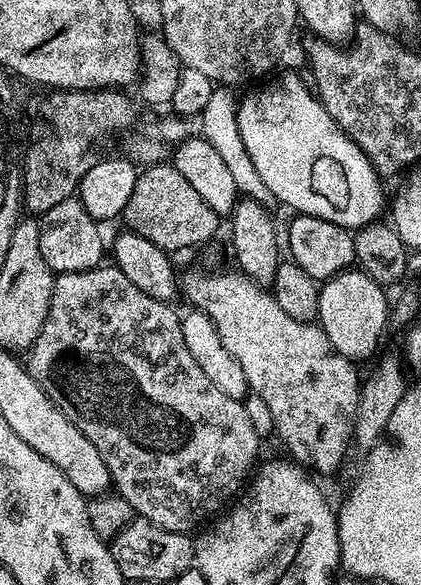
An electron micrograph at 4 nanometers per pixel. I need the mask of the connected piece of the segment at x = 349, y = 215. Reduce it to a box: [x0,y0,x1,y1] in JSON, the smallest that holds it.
[236,70,387,229]

